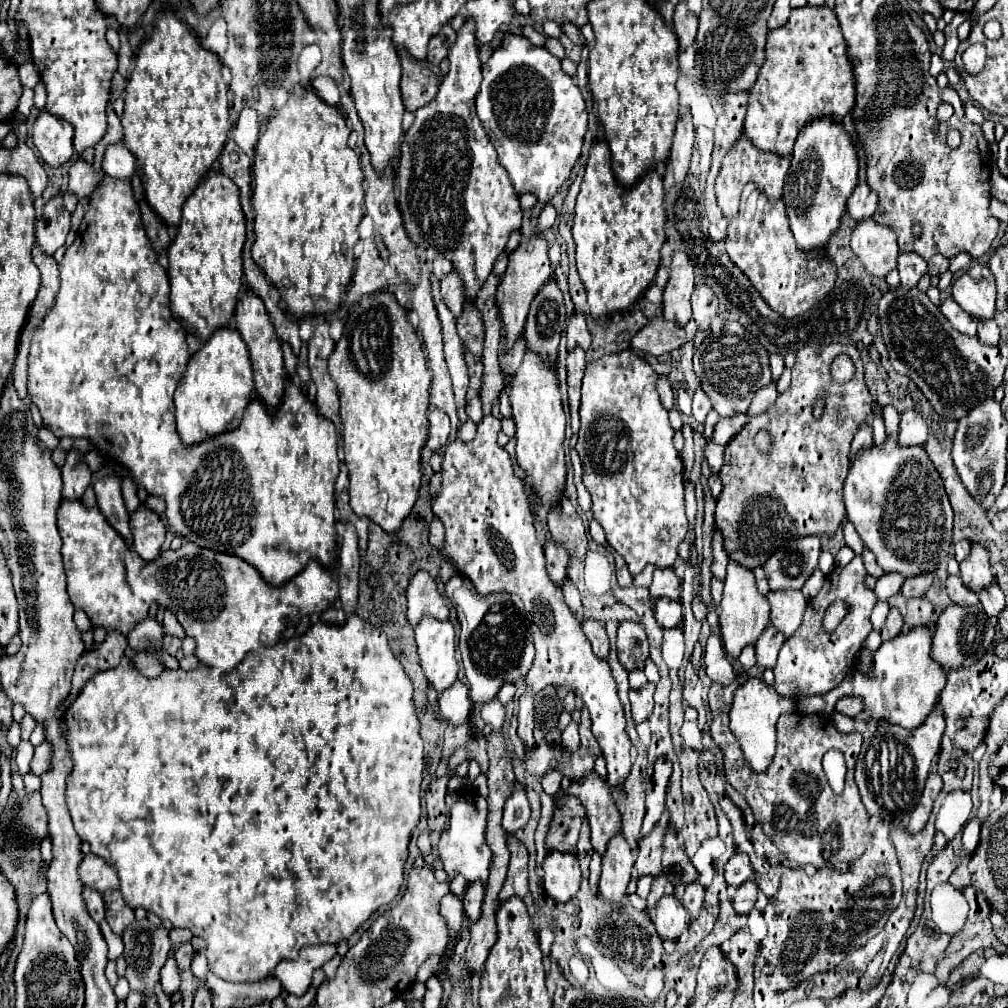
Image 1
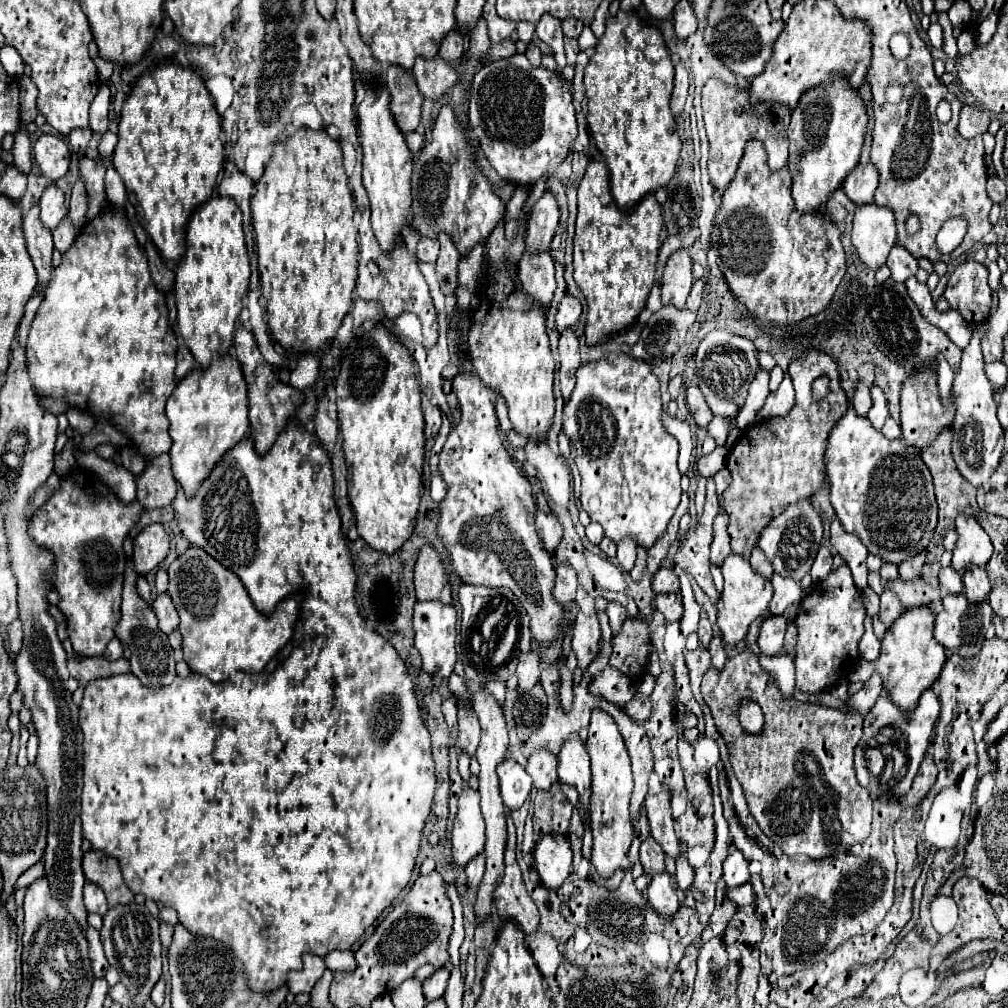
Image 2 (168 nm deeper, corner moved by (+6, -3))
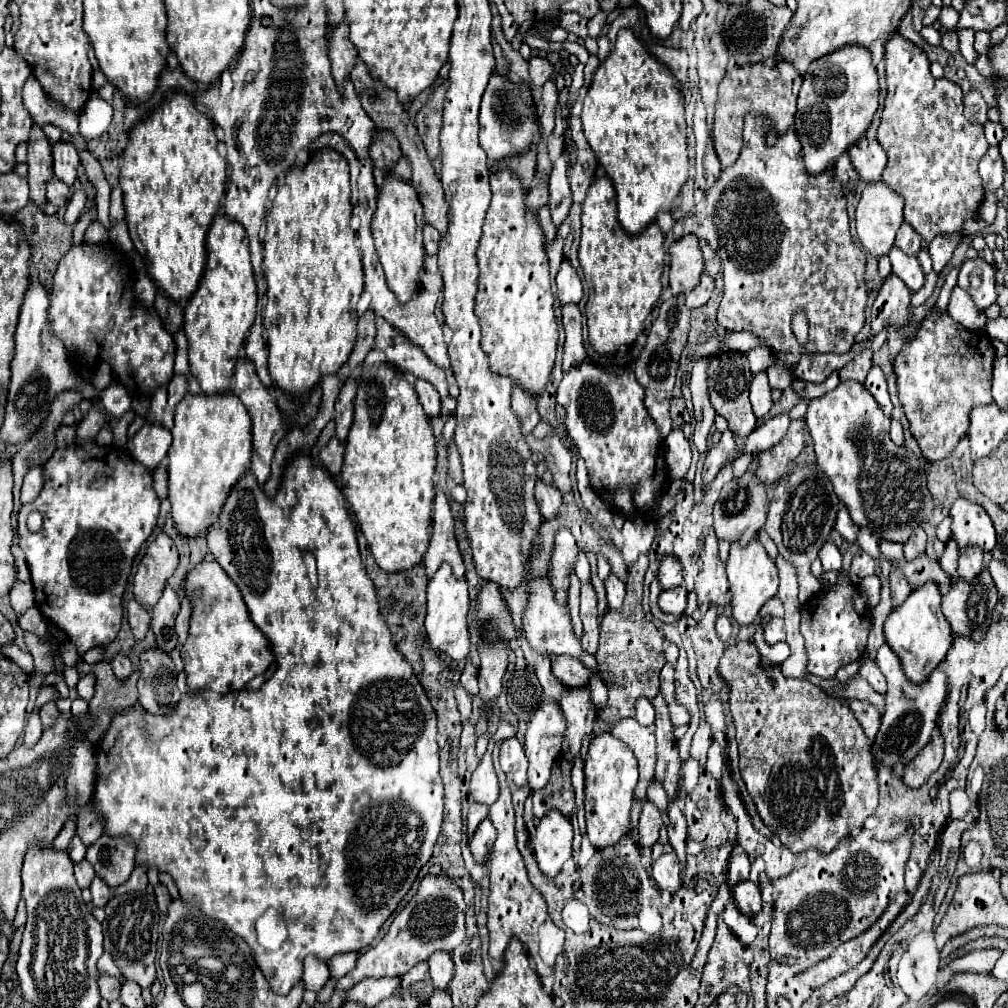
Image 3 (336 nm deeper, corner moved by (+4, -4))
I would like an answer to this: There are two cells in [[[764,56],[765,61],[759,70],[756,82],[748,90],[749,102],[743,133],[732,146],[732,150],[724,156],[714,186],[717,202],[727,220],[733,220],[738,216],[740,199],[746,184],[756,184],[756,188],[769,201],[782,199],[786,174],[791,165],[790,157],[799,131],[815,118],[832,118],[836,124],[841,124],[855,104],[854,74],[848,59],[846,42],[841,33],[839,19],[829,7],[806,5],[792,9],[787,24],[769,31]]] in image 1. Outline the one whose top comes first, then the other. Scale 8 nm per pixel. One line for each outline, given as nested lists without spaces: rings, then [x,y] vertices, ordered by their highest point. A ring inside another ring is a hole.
[[[810,5],[792,9],[787,24],[769,31],[764,56],[765,61],[759,70],[756,82],[748,90],[749,102],[742,135],[748,138],[758,150],[776,156],[792,157],[800,130],[807,127],[815,118],[832,118],[836,124],[841,124],[855,104],[854,74],[839,19],[834,10],[827,6]]]
[[[744,135],[736,140],[732,150],[724,156],[722,168],[717,176],[714,186],[716,199],[721,207],[723,216],[727,220],[733,220],[738,216],[740,199],[746,184],[754,183],[769,201],[782,199],[782,192],[787,171],[791,165],[790,157],[776,156],[770,152],[764,152],[755,148],[751,141]]]

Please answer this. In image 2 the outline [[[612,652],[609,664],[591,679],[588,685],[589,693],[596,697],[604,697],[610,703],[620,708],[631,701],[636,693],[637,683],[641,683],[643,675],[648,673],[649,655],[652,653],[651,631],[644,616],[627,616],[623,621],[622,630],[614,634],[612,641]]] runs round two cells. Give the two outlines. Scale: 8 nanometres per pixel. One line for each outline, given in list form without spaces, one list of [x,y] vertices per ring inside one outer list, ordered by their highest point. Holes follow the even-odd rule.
[[[627,616],[623,621],[622,630],[618,634],[613,635],[611,644],[612,652],[608,665],[615,666],[619,671],[627,675],[627,677],[630,677],[631,683],[634,683],[634,686],[637,683],[641,683],[643,675],[648,673],[649,655],[652,653],[651,631],[644,616]]]
[[[606,665],[591,679],[588,691],[596,697],[604,697],[621,708],[631,701],[636,693],[636,687],[631,683],[631,678],[622,671],[615,666]]]

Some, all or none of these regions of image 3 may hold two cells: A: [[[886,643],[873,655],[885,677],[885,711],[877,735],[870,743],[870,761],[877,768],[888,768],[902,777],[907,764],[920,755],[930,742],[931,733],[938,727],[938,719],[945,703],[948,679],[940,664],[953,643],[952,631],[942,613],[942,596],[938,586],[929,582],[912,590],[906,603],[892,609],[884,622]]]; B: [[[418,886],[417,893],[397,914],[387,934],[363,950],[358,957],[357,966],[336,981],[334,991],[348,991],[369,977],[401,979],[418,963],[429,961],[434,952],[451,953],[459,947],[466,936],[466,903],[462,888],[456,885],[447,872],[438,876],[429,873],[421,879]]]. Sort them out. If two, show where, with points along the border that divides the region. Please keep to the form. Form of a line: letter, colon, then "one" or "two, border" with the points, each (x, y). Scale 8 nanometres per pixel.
A: two, border (885, 643), (900, 661), (900, 668), (905, 678), (912, 683), (923, 683), (939, 667)
B: one

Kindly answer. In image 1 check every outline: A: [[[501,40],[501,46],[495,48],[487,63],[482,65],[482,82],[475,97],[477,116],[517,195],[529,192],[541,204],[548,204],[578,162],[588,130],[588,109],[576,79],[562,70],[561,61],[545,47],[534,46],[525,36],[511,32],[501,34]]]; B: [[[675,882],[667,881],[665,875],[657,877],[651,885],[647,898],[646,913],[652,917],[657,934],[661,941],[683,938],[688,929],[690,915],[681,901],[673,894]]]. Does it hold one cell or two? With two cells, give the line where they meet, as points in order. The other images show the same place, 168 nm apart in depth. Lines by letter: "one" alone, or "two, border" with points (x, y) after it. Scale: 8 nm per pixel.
A: one
B: two, border (672, 895), (664, 895), (656, 903), (651, 916)

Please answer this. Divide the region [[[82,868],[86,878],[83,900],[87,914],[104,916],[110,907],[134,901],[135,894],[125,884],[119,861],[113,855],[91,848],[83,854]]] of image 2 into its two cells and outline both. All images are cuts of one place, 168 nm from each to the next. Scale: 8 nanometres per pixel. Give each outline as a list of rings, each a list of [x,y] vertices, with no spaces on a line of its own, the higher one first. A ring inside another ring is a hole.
[[[91,848],[83,854],[82,868],[86,882],[92,881],[103,889],[109,908],[134,901],[135,894],[125,884],[119,861],[113,855]]]
[[[92,881],[85,882],[83,887],[83,900],[87,914],[104,916],[109,912],[108,902],[103,889]]]

